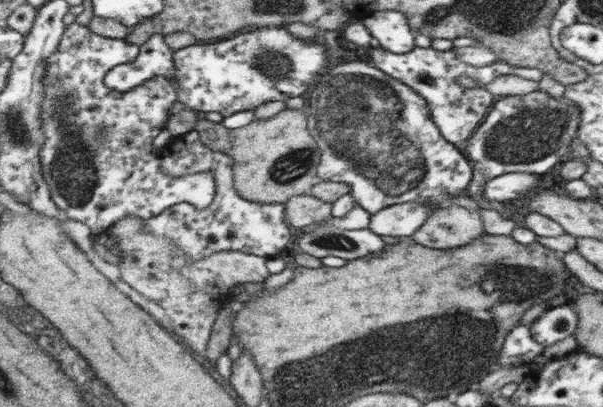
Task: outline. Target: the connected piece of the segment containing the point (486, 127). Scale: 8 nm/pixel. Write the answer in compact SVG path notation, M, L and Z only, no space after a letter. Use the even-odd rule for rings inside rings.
M537 90L521 96L498 98L491 106L485 120L469 138L466 147L471 160L472 180L468 184L469 196L478 208L497 210L503 218L511 219L516 214L517 206L494 204L485 200L481 193L487 181L511 172L531 172L545 174L551 170L563 156L569 152L573 138L578 134L581 111L579 105L561 98L551 97L549 93Z

